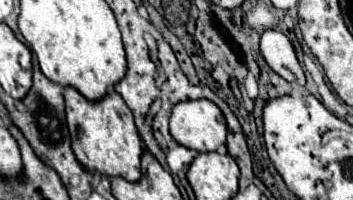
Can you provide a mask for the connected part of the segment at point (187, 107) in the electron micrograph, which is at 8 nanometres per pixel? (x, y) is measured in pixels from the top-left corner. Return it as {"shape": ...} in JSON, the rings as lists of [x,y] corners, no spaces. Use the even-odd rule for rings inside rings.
{"shape":[[[208,99],[182,101],[172,111],[170,135],[198,153],[216,151],[226,143],[226,121],[218,105]]]}

